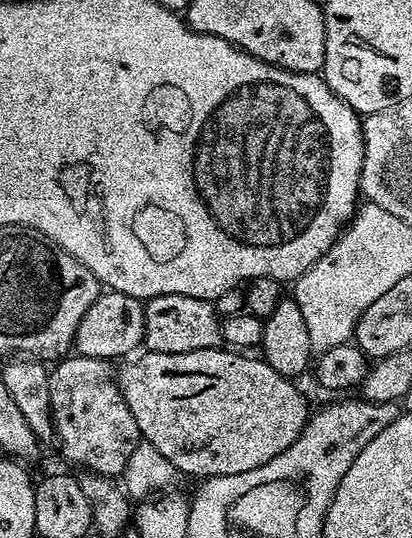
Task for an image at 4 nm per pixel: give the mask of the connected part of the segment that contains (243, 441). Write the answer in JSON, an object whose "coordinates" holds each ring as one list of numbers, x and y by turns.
{"coordinates":[[223,346,194,349,190,353,145,350,143,354,137,354,128,361,133,363,125,362,125,367,119,368,120,392,126,405,130,405,130,413,134,413,134,421,138,421,143,442,154,445,181,476,250,473,250,469,258,469,270,457,278,457,278,453,290,449,309,421,308,403,295,387,297,384,270,369,263,358,251,359,248,356,251,354,237,353]]}

